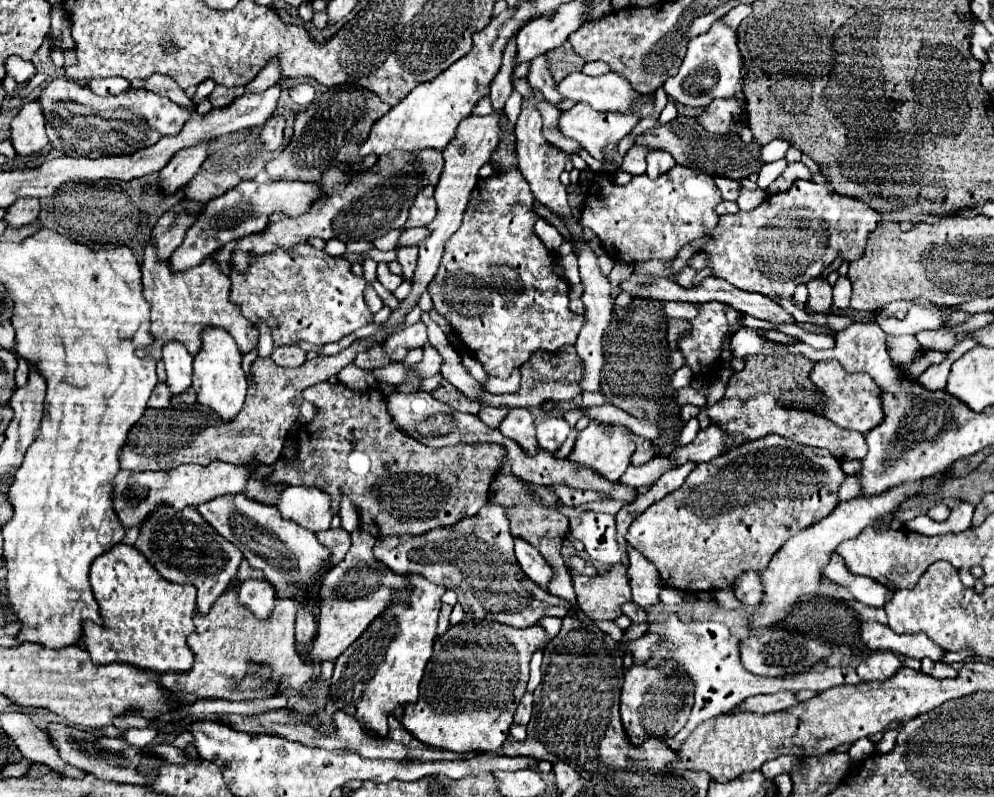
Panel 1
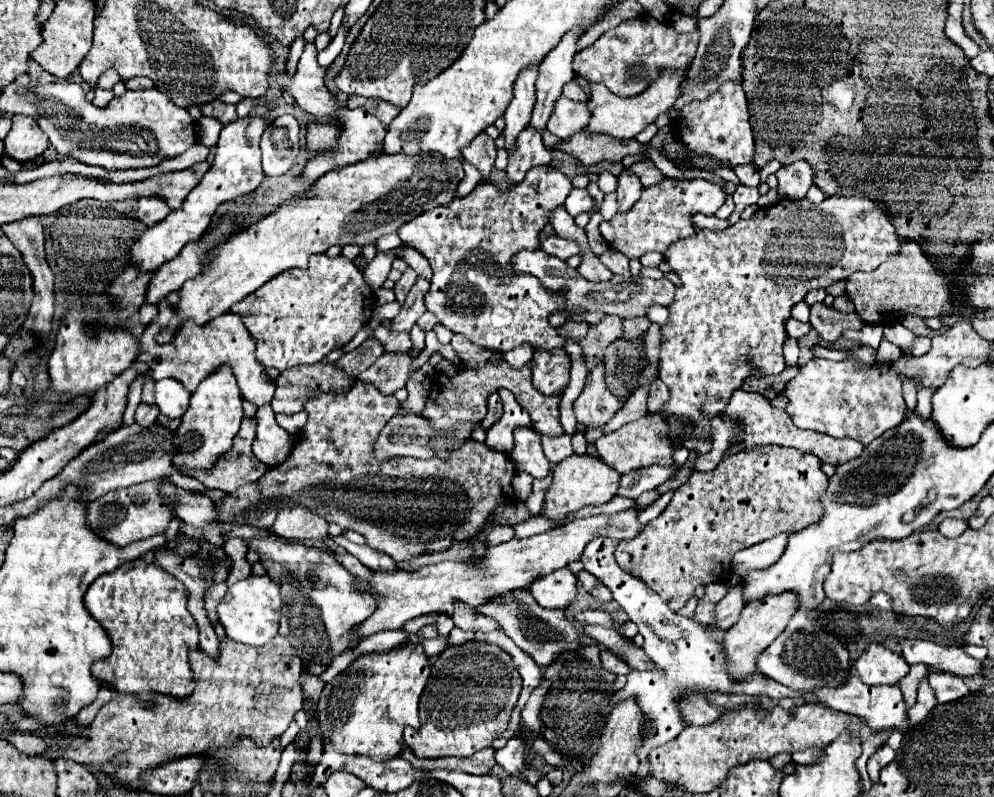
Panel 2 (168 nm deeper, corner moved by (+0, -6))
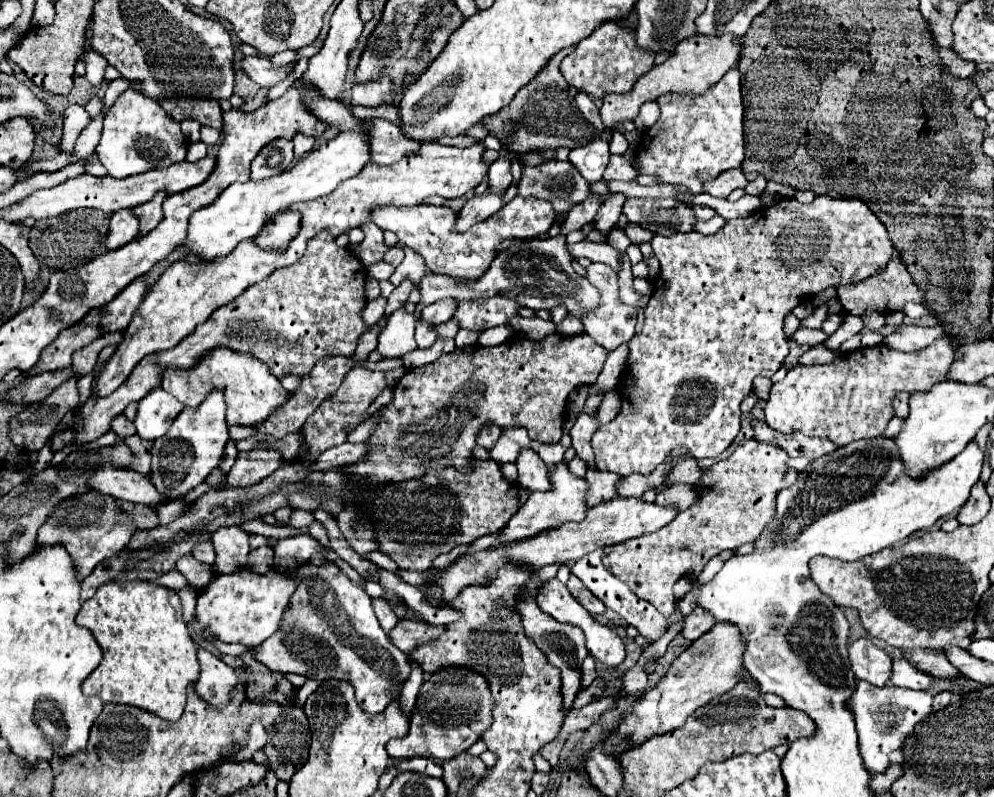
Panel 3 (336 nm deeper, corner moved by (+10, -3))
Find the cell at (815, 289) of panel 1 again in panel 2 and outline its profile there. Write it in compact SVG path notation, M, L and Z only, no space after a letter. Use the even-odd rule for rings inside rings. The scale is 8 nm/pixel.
M814 304L810 308L810 324L818 332L818 336L822 340L826 340L828 344L834 344L840 338L842 330L846 330L846 328L858 330L864 326L864 322L858 320L858 316L854 312L846 316L824 304Z

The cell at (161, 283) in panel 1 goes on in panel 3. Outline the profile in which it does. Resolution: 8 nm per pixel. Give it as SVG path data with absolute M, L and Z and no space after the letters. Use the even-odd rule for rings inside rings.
M216 347L208 355L204 355L194 367L188 369L162 369L160 387L172 393L182 405L196 407L204 399L210 389L224 391L228 405L228 425L256 425L268 419L270 409L286 401L288 391L280 385L280 381L268 371L264 363L260 363L250 353L240 353L230 347Z

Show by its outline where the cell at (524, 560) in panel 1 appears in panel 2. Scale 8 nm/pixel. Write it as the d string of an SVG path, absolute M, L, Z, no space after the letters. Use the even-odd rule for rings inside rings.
M560 568L550 576L540 576L528 590L542 608L552 610L568 610L578 600L578 582L568 568Z

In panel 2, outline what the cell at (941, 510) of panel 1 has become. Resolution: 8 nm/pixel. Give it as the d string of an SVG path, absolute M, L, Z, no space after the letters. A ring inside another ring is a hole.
M946 518L942 524L940 524L940 534L948 536L948 538L956 538L960 536L964 530L968 530L968 524L966 520L954 520L954 518Z

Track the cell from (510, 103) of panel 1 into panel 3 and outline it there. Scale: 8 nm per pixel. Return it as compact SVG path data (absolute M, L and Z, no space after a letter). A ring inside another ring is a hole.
M486 189L482 195L474 195L462 207L460 221L458 221L456 229L460 229L460 231L470 229L474 223L478 223L478 221L490 217L492 213L496 213L502 205L504 205L504 193L494 193L494 191Z

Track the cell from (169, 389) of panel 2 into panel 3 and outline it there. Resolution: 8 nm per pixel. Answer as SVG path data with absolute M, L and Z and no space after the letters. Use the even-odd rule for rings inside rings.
M150 389L148 395L138 403L138 415L134 419L136 433L142 439L158 439L166 435L172 421L184 407L176 397L164 389Z

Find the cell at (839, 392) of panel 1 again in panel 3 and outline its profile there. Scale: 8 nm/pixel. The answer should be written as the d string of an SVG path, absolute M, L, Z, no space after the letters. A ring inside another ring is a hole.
M948 335L922 351L902 353L886 345L860 347L848 355L838 355L828 365L794 365L786 379L774 383L768 405L766 423L782 433L802 431L804 435L828 437L838 447L856 439L870 439L884 433L894 415L892 401L900 391L929 391L938 381L946 379L956 359L958 345Z

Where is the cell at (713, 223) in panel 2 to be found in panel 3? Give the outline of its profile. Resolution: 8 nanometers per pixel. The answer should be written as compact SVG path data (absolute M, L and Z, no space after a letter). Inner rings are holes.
M626 199L622 213L630 223L646 225L646 229L666 237L680 231L692 231L696 221L692 207L678 199Z

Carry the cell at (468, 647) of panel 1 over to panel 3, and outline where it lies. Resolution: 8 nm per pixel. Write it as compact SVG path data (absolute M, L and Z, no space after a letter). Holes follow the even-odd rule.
M446 667L438 673L432 673L426 677L426 681L420 687L416 705L412 709L410 717L410 731L402 739L390 739L386 745L386 751L392 759L410 759L410 757L426 757L434 759L436 763L444 763L446 759L452 759L460 753L464 753L468 747L472 747L482 731L486 731L492 725L492 709L494 709L494 697L484 697L486 693L486 681L484 675L478 671L472 673L468 667Z

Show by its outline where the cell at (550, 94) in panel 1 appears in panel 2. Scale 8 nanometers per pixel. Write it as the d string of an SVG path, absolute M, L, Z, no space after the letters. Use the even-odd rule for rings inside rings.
M564 96L556 102L547 129L561 139L567 139L583 129L591 117L586 102L566 100Z

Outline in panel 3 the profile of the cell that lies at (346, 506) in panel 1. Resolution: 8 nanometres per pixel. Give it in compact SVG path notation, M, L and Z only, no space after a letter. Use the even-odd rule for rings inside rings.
M370 551L370 553L368 553L368 559L370 559L372 563L376 563L380 569L388 569L388 571L394 571L394 573L400 571L400 567L398 567L388 555L384 555L384 553L380 553L380 551L376 551L376 553Z

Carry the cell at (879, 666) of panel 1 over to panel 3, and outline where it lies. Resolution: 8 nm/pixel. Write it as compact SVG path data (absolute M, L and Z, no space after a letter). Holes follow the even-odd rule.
M866 637L850 645L850 665L858 679L864 679L872 685L882 687L892 677L892 657Z

